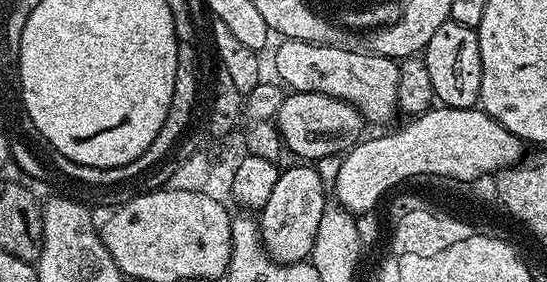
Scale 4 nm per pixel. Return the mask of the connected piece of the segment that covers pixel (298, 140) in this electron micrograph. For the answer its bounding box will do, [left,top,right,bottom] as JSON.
[274,92,366,160]

